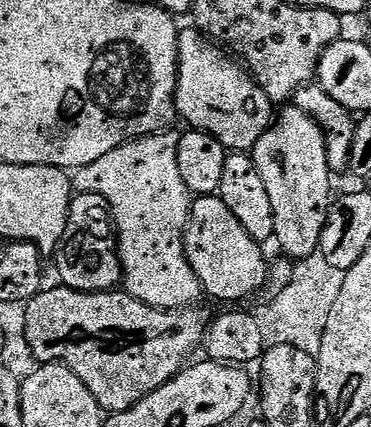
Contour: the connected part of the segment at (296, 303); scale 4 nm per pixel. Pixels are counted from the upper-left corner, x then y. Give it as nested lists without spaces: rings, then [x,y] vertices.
[[[320,250],[312,256],[299,259],[294,265],[293,278],[288,287],[284,288],[280,295],[253,309],[254,319],[266,344],[271,347],[286,343],[289,347],[299,348],[300,351],[317,357],[323,343],[329,313],[340,296],[345,275],[346,271],[333,267]]]

